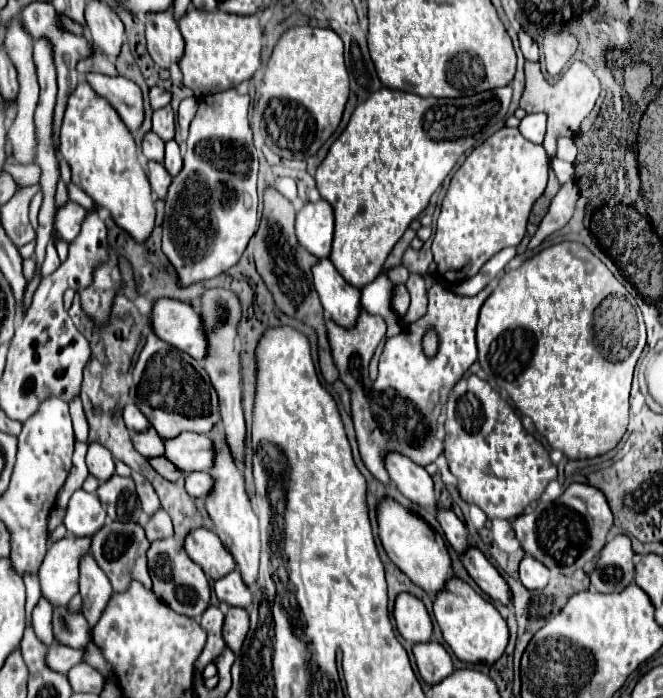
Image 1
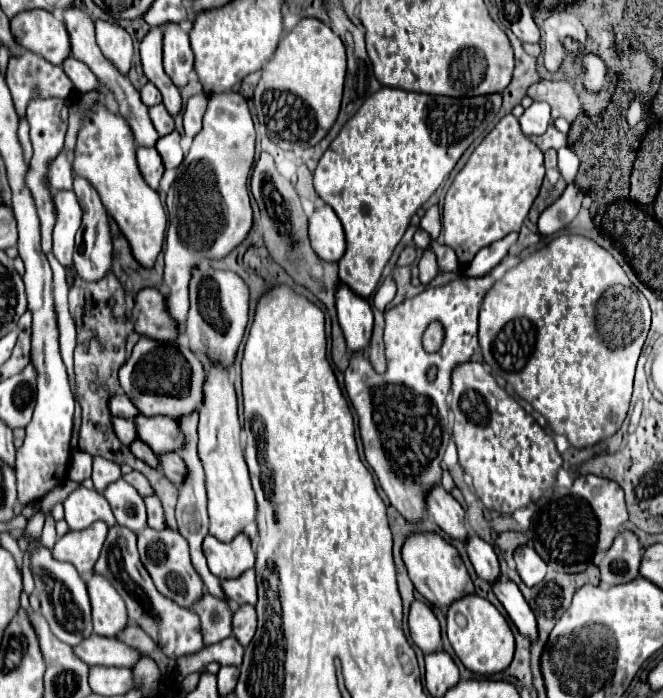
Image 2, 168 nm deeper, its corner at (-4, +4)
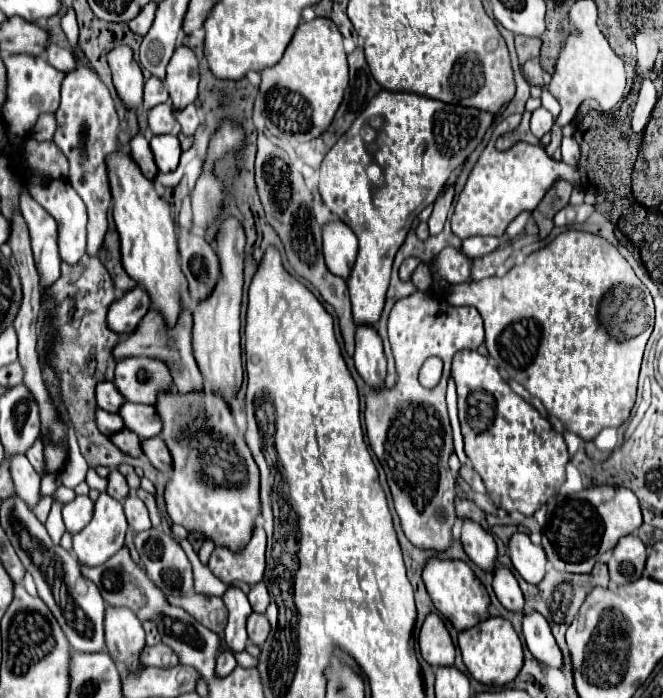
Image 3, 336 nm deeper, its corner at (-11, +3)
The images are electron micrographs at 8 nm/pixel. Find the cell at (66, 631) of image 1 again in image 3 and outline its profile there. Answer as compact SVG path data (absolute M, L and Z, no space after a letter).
M7 499L1 505L1 527L5 529L11 545L15 547L21 563L33 575L39 597L49 605L51 613L65 631L71 647L81 653L97 653L105 649L103 641L103 617L105 603L99 589L81 575L79 561L61 545L53 545L45 525L35 517L35 513L19 499Z

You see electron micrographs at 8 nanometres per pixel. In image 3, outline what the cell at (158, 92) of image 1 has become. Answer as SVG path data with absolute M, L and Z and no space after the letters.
M151 77L151 79L145 81L145 99L143 99L143 109L149 111L151 107L155 107L155 105L159 105L159 103L165 103L167 99L169 99L169 93L167 93L167 89L165 89L165 85L163 85L161 79Z

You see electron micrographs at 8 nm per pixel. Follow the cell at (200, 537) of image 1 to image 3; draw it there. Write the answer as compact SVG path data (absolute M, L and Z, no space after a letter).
M262 517L256 519L253 537L241 553L231 555L231 551L227 553L227 549L215 549L209 559L209 569L223 583L231 583L237 579L237 581L255 585L255 583L263 581L265 531L263 531Z

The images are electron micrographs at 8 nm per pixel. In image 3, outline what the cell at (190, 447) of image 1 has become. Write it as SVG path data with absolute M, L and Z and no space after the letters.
M125 401L119 409L119 417L123 419L123 425L139 437L155 437L161 431L161 421L155 415L155 407L151 405L137 405Z

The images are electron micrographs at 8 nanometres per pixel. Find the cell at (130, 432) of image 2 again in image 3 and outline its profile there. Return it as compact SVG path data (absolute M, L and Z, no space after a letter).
M97 409L97 411L95 411L95 419L97 419L99 429L101 429L105 435L109 435L109 433L115 433L115 431L121 431L121 429L123 429L121 417L119 417L117 413L109 413L109 411Z

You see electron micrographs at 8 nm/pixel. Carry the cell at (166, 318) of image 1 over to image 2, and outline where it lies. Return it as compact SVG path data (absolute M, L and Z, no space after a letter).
M144 288L136 296L136 306L132 312L134 330L154 338L154 340L176 340L178 326L164 304L164 294L156 288Z

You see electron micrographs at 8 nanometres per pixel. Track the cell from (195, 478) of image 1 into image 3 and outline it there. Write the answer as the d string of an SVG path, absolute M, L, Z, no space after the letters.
M149 437L149 439L141 439L143 445L143 455L151 461L151 465L155 469L159 469L161 473L169 475L171 473L171 455L167 451L167 447L163 445L161 437Z

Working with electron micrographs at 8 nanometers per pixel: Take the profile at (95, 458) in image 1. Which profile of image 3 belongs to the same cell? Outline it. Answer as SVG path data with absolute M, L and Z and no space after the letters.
M111 471L109 477L107 477L109 485L107 485L107 493L117 499L117 501L123 501L127 495L129 495L129 485L125 481L125 477L119 473L119 471Z

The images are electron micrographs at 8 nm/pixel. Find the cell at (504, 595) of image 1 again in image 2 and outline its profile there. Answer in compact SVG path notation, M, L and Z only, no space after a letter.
M500 576L496 582L492 582L492 592L494 592L496 598L502 602L504 610L508 612L508 616L510 616L510 620L516 624L516 628L518 628L522 634L530 636L530 640L534 642L534 640L538 638L536 618L534 618L530 606L526 604L520 588L518 588L512 580Z

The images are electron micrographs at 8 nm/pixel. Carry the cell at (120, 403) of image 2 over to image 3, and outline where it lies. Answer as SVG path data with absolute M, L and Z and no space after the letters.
M101 381L95 387L95 401L97 401L97 407L101 407L101 409L105 409L109 413L117 413L119 407L125 403L121 393L109 381Z

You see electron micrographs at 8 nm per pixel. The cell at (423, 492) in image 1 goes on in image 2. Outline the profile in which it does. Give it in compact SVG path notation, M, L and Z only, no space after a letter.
M434 484L426 496L428 516L452 538L466 540L468 530L464 528L464 508L440 486Z

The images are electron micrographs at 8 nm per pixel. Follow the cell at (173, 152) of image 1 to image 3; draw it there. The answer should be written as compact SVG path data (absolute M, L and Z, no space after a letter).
M155 135L149 141L155 165L161 173L169 173L177 169L179 155L181 155L181 145L175 135Z

